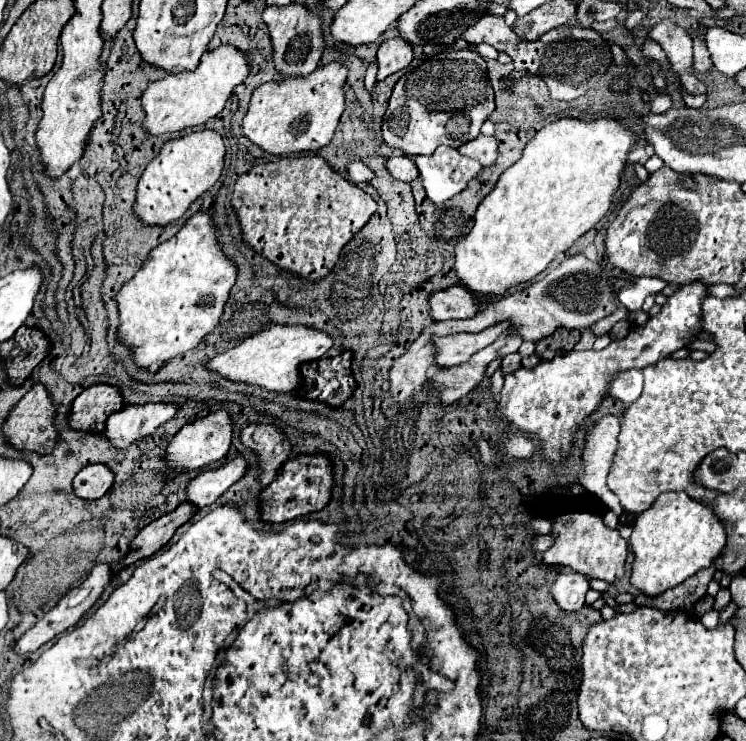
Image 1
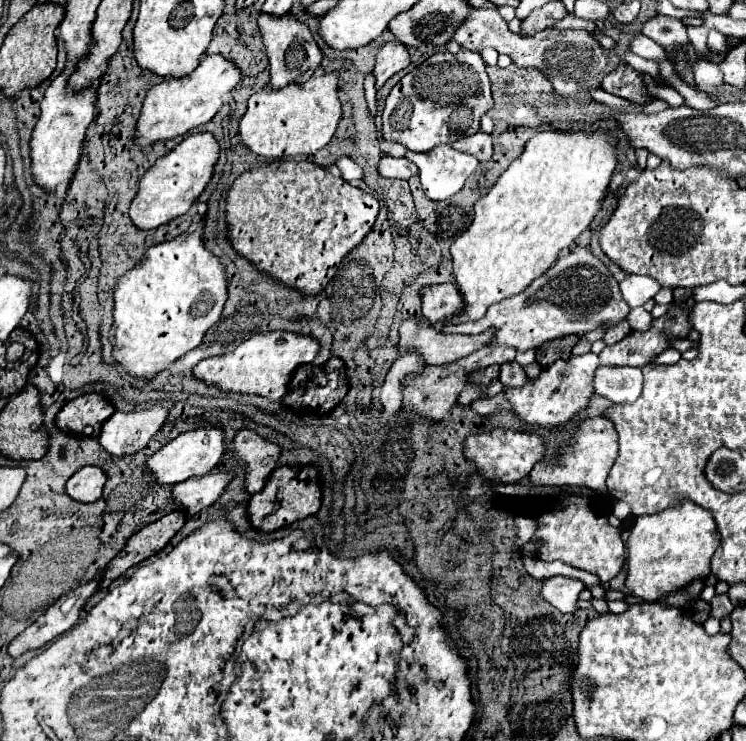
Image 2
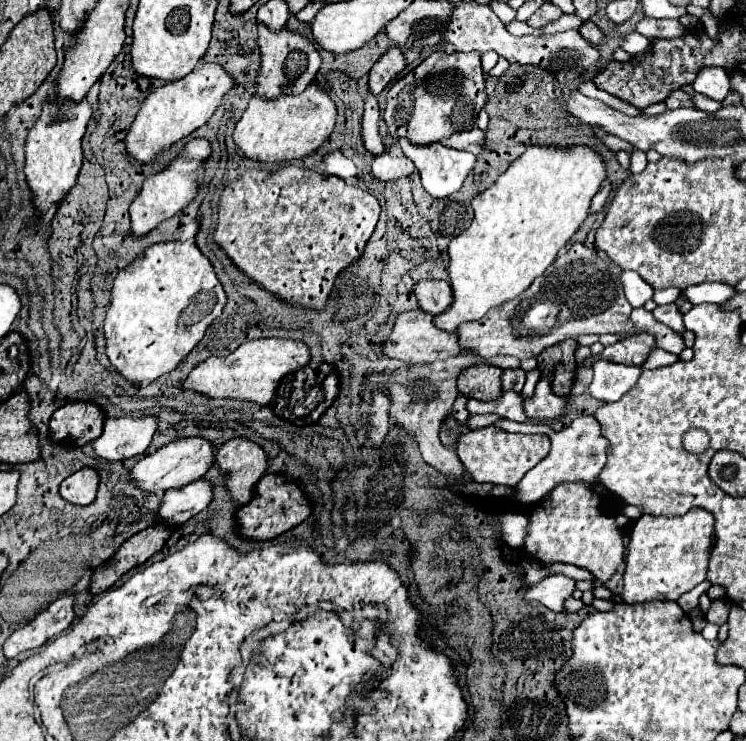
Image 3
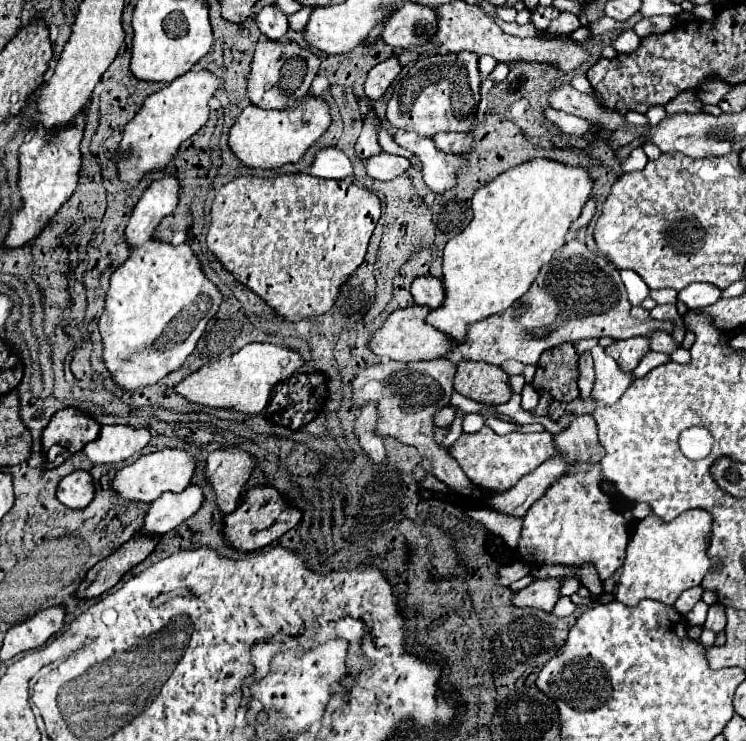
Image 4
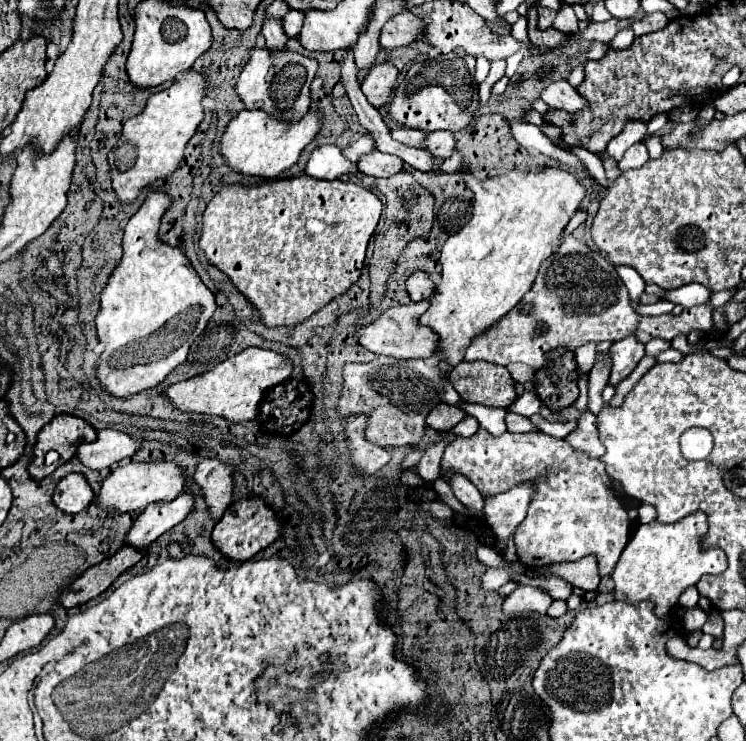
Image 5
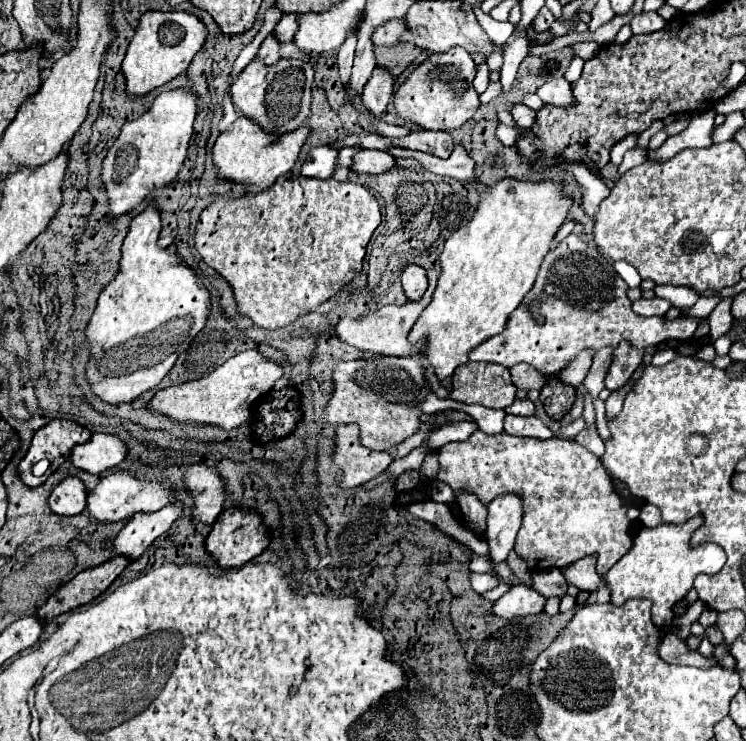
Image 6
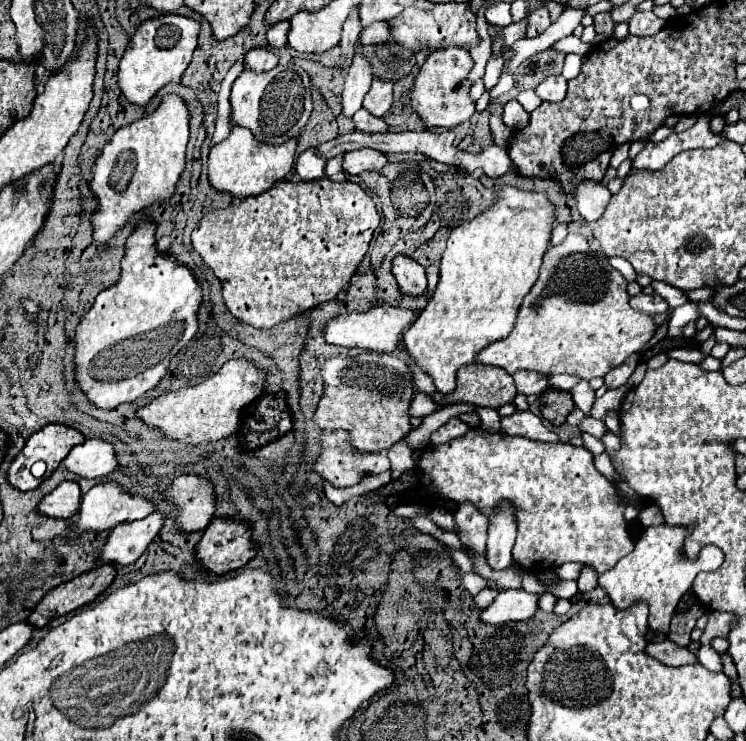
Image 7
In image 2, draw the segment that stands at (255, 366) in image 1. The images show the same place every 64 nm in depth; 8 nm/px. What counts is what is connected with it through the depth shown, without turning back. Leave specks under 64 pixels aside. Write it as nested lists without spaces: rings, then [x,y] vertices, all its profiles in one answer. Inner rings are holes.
[[[258,332],[244,340],[234,352],[202,360],[194,368],[194,376],[206,380],[208,384],[220,386],[224,392],[252,392],[268,396],[272,400],[280,400],[282,396],[286,396],[286,384],[290,384],[294,368],[298,368],[300,364],[310,364],[318,356],[320,348],[322,344],[318,340],[314,340],[312,336],[302,336],[298,332]]]

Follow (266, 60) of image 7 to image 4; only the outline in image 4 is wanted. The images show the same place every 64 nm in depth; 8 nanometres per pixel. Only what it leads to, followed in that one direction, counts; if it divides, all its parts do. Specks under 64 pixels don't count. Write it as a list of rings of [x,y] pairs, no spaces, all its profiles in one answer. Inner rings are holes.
[[[270,4],[256,14],[256,24],[264,36],[270,40],[280,40],[288,30],[288,16],[276,4]]]

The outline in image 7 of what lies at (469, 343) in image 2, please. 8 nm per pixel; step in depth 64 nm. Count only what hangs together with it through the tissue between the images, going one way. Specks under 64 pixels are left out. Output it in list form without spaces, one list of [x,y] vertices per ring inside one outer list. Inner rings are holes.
[[[378,305],[368,312],[362,312],[362,314],[346,312],[346,314],[332,318],[324,328],[324,336],[326,336],[328,344],[338,344],[338,346],[346,346],[346,348],[364,348],[364,350],[378,352],[378,354],[390,354],[400,348],[398,346],[400,336],[412,324],[414,318],[416,318],[416,310]]]

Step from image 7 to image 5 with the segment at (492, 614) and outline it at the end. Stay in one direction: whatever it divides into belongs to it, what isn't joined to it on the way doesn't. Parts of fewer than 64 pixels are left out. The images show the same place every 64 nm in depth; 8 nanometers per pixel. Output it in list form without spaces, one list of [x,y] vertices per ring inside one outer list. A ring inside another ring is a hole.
[[[522,584],[512,594],[506,596],[502,608],[510,616],[516,616],[516,614],[522,614],[522,612],[546,614],[550,604],[552,604],[552,596],[544,588]]]

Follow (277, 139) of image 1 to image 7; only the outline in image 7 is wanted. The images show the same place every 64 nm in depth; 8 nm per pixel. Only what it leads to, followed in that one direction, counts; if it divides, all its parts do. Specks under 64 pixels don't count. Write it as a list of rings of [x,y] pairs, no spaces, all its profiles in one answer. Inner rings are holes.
[[[234,126],[232,132],[228,134],[228,138],[222,140],[220,144],[212,146],[212,150],[210,150],[210,156],[208,156],[210,184],[216,190],[228,192],[236,198],[266,192],[274,182],[282,180],[292,170],[298,138],[300,136],[290,138],[290,140],[286,140],[286,144],[280,144],[280,146],[262,144],[260,140],[254,140],[254,134],[248,128]]]

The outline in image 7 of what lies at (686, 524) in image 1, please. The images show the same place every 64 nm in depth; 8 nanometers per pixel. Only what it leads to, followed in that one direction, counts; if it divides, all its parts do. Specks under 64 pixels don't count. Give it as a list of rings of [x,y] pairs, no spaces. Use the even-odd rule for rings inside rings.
[[[654,526],[646,528],[642,536],[638,538],[634,550],[624,556],[612,570],[600,574],[598,584],[604,586],[606,594],[610,596],[610,602],[616,608],[628,608],[636,600],[646,600],[650,606],[650,618],[648,624],[654,632],[668,632],[672,614],[680,602],[680,598],[692,588],[692,582],[698,572],[714,572],[718,566],[722,566],[722,550],[707,545],[702,548],[698,558],[690,560],[684,556],[684,540],[690,534],[690,528],[682,526]]]

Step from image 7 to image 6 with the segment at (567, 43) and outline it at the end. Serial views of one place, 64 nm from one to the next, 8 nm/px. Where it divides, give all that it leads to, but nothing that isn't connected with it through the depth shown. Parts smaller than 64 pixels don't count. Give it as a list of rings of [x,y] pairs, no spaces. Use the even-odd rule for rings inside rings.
[[[582,42],[582,44],[574,44],[572,48],[574,48],[574,52],[576,52],[582,60],[592,60],[592,58],[598,54],[600,44],[598,44],[598,42]]]

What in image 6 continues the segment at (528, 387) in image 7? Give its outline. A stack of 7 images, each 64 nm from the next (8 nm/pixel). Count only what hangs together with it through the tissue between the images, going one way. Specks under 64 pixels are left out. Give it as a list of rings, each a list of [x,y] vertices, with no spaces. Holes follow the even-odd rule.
[[[516,364],[514,368],[510,368],[512,374],[512,382],[516,384],[516,388],[524,388],[524,390],[540,390],[544,384],[544,374],[540,374],[536,368],[530,368],[528,364]]]

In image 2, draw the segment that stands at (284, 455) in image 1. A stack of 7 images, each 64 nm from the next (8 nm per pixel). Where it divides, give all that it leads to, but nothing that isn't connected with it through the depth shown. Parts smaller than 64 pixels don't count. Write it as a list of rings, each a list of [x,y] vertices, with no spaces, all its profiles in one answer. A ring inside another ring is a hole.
[[[248,428],[240,430],[228,448],[246,464],[246,490],[250,494],[264,488],[282,456],[282,448],[276,442],[266,440]]]

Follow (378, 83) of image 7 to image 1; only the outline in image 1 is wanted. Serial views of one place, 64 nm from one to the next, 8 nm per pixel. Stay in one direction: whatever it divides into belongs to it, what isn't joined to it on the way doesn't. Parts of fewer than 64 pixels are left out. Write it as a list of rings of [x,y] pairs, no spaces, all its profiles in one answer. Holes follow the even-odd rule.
[[[398,36],[398,38],[382,42],[378,48],[378,56],[376,56],[378,80],[384,80],[386,76],[406,68],[412,62],[412,58],[414,58],[414,52],[412,52],[412,44],[408,40],[402,40]]]

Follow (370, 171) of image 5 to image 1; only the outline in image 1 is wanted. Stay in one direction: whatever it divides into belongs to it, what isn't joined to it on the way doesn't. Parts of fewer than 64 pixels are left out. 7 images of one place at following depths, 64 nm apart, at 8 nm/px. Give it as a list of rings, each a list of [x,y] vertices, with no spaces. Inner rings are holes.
[[[392,156],[386,162],[386,168],[400,182],[412,182],[412,180],[418,178],[418,168],[416,168],[414,160],[408,158],[408,156]]]

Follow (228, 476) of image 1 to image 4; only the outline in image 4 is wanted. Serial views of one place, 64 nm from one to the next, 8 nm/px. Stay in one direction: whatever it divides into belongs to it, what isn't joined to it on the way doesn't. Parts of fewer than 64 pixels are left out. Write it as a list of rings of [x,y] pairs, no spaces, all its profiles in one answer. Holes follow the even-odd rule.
[[[190,484],[184,492],[166,492],[152,502],[150,512],[146,514],[142,532],[146,534],[166,534],[194,516],[204,504],[202,488]]]

